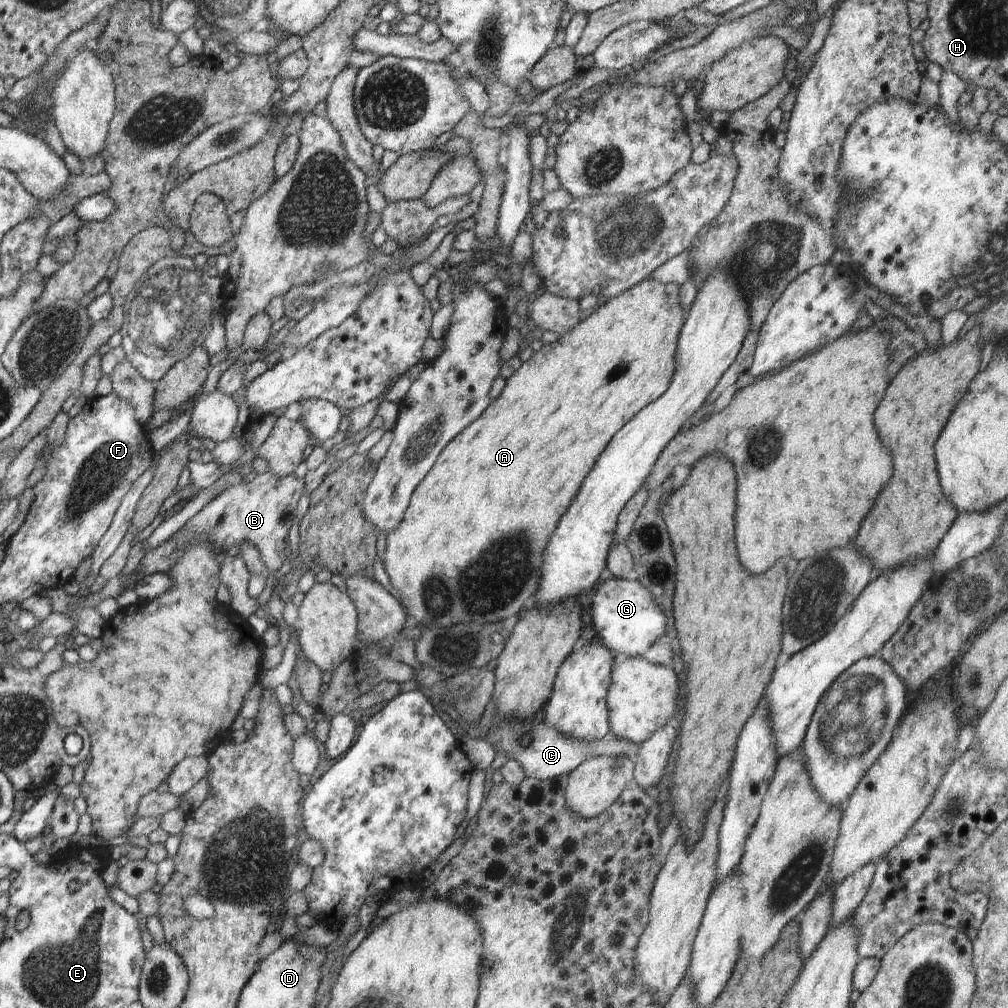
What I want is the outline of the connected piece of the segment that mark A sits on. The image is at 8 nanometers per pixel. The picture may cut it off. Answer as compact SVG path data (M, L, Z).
M647 277L617 297L606 300L573 329L562 333L558 340L544 344L540 350L534 351L527 362L523 362L510 378L505 379L506 384L500 396L490 403L482 416L473 420L444 447L434 466L414 490L400 526L387 534L383 563L391 583L401 596L400 604L404 606L410 624L424 624L426 629L447 627L456 623L474 623L480 626L498 620L502 622L524 608L524 602L532 598L538 590L540 566L542 566L544 548L548 546L548 538L556 530L562 514L575 499L594 463L622 426L638 414L639 410L658 400L668 390L674 374L677 340L685 318L685 310L679 301L679 285L661 283L652 277Z

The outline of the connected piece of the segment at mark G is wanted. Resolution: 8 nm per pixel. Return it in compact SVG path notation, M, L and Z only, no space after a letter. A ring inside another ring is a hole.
M613 577L600 584L592 597L591 615L597 640L620 657L640 657L666 634L666 618L653 594L636 580Z

